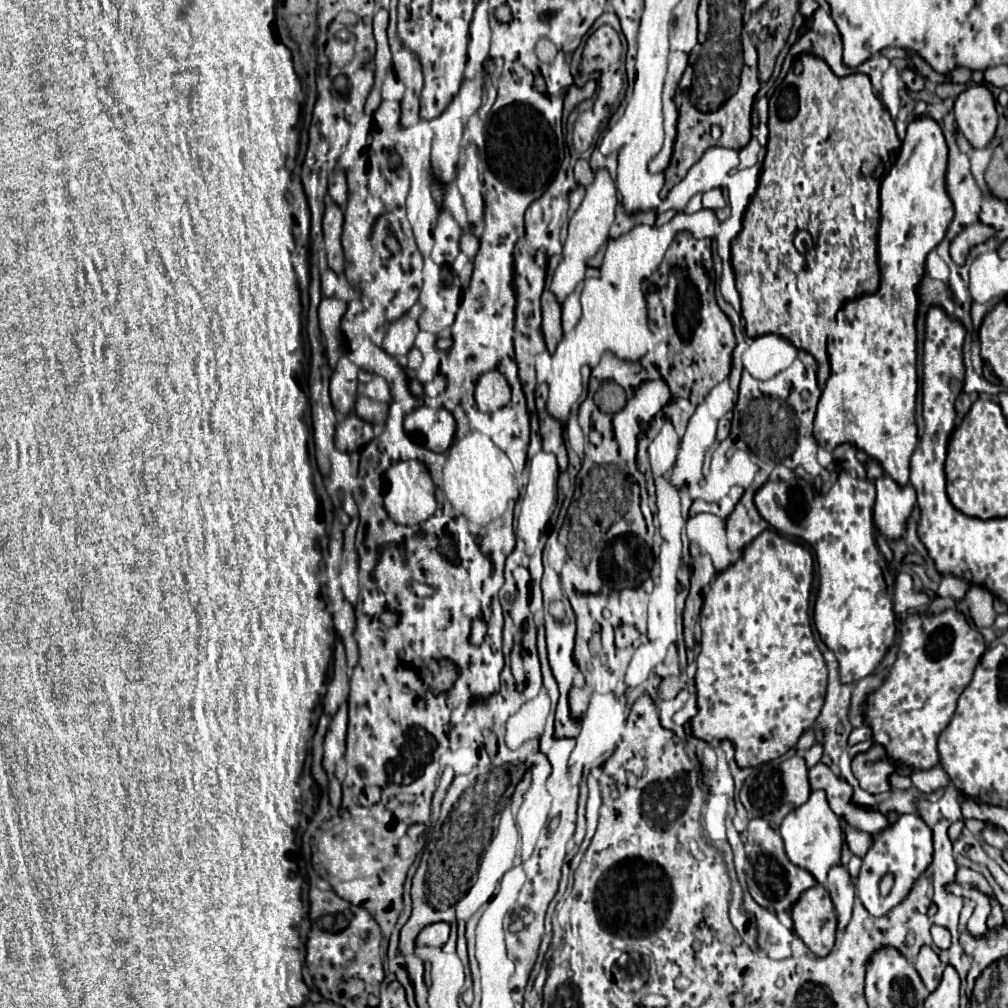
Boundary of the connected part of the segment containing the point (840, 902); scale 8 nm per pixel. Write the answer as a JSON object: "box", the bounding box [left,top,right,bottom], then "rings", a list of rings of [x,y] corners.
{"box":[828,865,854,927],"rings":[[[836,865],[828,871],[828,891],[832,897],[832,903],[838,913],[838,927],[846,927],[852,917],[852,905],[854,905],[854,879],[850,877],[848,869],[844,865]]]}

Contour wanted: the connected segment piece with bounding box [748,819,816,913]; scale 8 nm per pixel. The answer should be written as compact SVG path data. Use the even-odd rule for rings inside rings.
M752 819L748 823L748 843L750 843L748 859L754 867L754 883L748 883L748 891L752 899L768 911L790 913L792 907L796 905L796 899L800 899L800 895L808 891L808 887L814 887L816 879L802 867L790 863L780 833L774 831L764 819Z

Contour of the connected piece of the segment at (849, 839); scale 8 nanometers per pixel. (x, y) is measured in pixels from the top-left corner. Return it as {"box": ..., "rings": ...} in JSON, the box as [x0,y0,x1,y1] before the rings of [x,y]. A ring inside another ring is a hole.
{"box":[844,827,872,857],"rings":[[[848,827],[848,831],[844,831],[844,841],[846,841],[848,849],[858,857],[864,857],[872,845],[872,837],[868,833],[852,829],[852,827]]]}

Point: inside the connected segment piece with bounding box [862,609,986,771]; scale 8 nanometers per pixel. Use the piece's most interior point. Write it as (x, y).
(938, 653)

